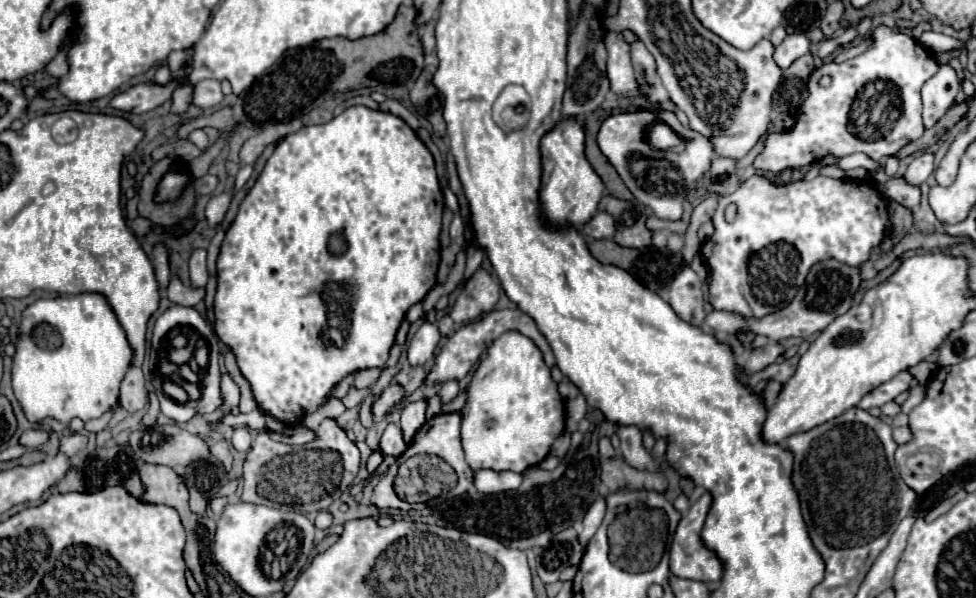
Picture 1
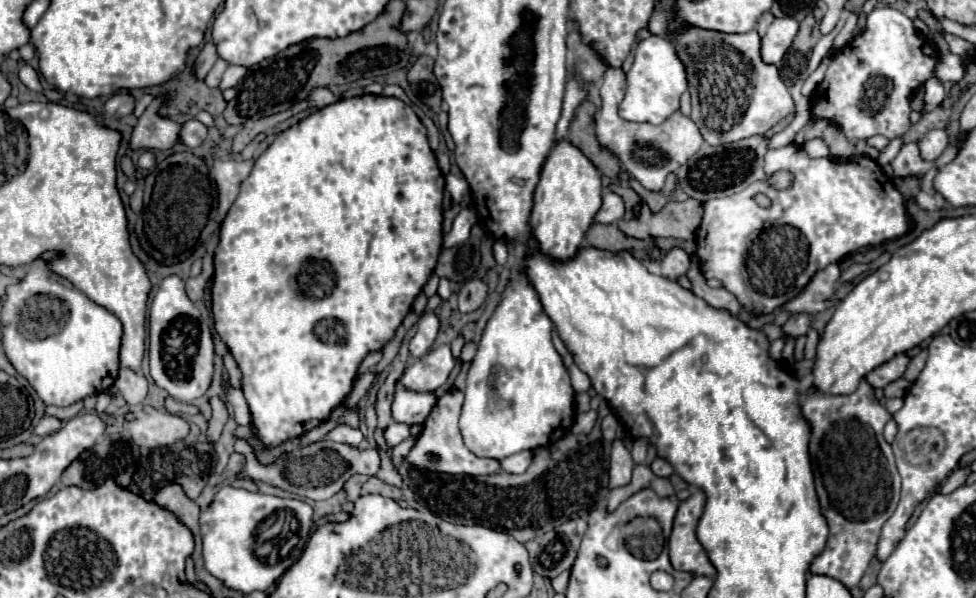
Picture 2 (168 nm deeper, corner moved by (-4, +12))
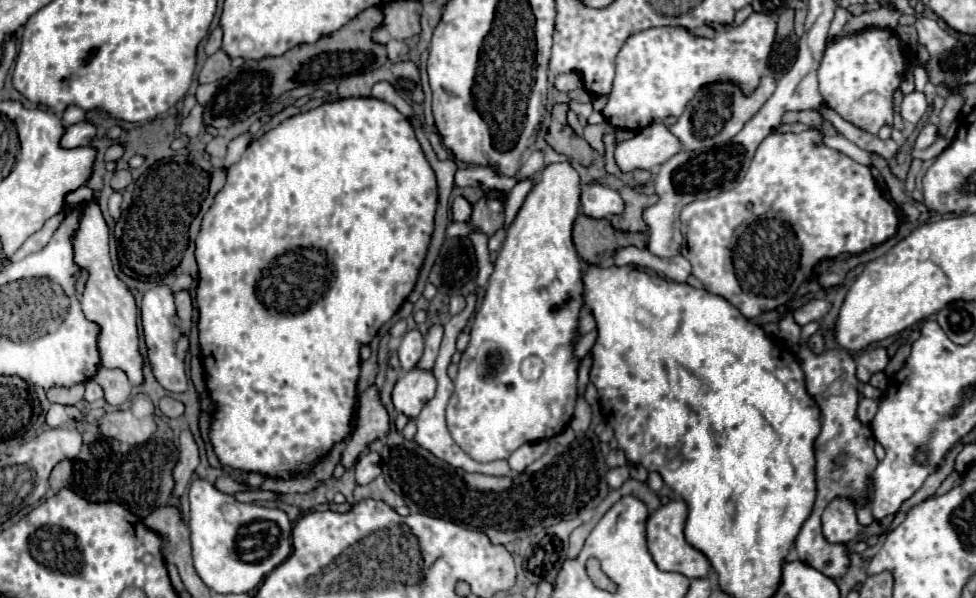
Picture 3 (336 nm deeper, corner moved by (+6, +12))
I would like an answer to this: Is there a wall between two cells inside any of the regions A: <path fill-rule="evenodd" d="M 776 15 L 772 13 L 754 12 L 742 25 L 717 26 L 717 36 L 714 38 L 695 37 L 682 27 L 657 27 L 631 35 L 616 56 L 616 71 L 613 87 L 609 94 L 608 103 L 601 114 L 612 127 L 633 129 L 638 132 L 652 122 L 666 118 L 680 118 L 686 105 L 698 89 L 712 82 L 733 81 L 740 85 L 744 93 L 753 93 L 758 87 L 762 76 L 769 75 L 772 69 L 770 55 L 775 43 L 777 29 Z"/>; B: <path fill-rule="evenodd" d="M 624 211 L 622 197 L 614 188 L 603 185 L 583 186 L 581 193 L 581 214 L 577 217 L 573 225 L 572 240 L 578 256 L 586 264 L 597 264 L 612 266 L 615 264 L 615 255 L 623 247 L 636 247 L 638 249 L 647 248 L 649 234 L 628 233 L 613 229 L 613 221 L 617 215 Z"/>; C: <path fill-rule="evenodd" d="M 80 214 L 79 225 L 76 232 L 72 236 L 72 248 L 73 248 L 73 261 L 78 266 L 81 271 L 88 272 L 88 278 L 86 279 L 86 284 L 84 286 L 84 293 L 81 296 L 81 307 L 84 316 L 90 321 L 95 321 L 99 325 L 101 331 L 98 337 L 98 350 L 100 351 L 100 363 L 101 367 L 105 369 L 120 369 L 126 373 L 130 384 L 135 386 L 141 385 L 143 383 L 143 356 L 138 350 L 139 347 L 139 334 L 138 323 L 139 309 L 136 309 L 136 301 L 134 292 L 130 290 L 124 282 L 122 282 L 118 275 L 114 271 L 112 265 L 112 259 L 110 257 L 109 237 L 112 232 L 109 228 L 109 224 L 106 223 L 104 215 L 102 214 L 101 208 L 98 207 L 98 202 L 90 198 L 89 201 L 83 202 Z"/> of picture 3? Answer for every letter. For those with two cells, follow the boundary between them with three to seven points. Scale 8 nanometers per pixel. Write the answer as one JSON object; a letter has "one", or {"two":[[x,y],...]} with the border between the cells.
{"A":"one","B":{"two":[[581,214],[583,213],[595,218],[611,219]]},"C":"one"}

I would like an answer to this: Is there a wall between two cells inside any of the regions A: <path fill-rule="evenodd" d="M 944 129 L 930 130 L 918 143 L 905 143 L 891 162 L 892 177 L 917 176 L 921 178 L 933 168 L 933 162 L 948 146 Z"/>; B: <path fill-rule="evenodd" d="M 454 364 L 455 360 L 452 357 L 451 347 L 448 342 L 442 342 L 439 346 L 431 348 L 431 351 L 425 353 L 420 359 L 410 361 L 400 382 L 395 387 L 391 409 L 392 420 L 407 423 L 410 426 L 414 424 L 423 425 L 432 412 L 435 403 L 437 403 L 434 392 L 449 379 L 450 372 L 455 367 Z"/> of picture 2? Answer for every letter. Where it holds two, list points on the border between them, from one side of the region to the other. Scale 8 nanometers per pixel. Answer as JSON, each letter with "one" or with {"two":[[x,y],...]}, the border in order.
{"A":{"two":[[917,143],[920,155],[932,162]]},"B":{"two":[[400,382],[408,388],[433,392]]}}

